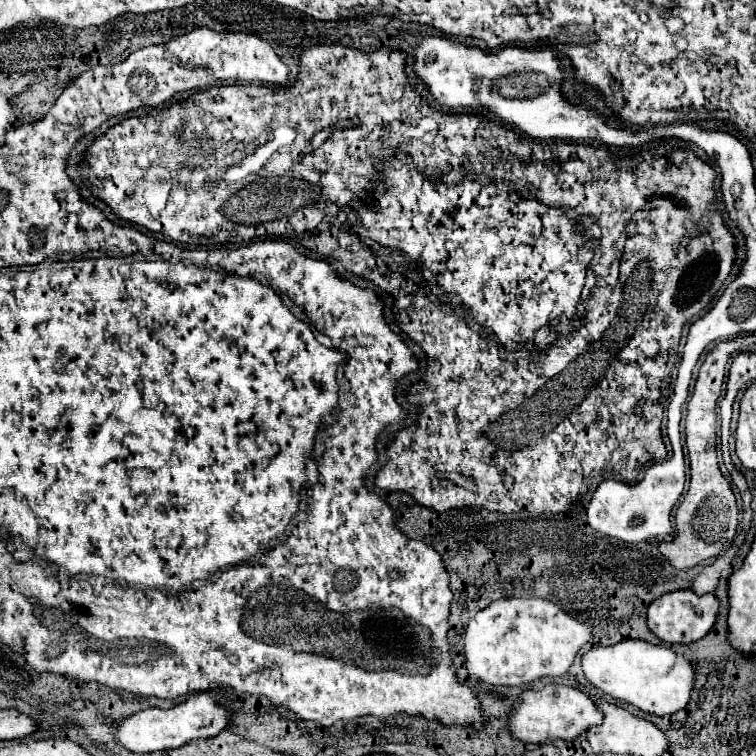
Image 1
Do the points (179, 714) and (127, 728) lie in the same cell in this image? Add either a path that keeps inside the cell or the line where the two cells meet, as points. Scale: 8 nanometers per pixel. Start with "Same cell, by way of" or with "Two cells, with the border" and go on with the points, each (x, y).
Same cell, by way of (135, 728)

